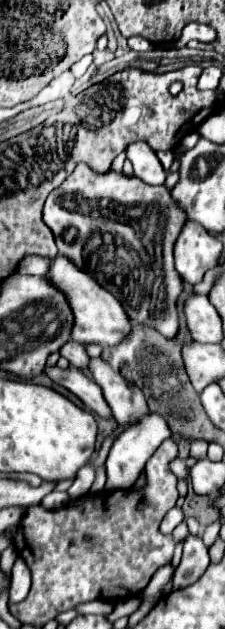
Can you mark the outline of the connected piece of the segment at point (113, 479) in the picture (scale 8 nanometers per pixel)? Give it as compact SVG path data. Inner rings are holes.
M150 414L146 416L146 420L140 420L140 424L134 424L132 428L126 428L112 444L110 448L110 454L108 454L105 462L106 469L106 484L105 489L108 491L114 491L117 489L128 490L140 476L142 468L146 466L148 458L152 456L152 452L162 444L162 440L170 438L170 428L168 424L156 416L156 414Z

